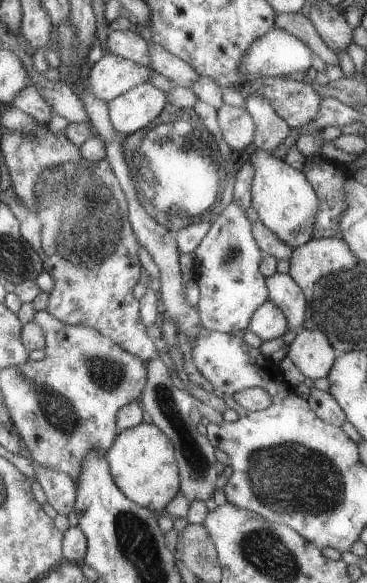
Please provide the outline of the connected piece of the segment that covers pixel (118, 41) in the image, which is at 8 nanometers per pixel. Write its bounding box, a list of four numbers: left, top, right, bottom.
[105,28,150,67]

